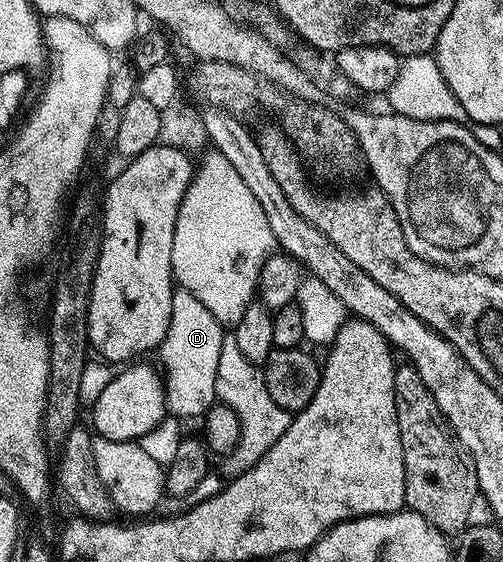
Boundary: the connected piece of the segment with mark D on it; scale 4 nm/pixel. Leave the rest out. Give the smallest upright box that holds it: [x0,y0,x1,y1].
[158,287,226,418]

